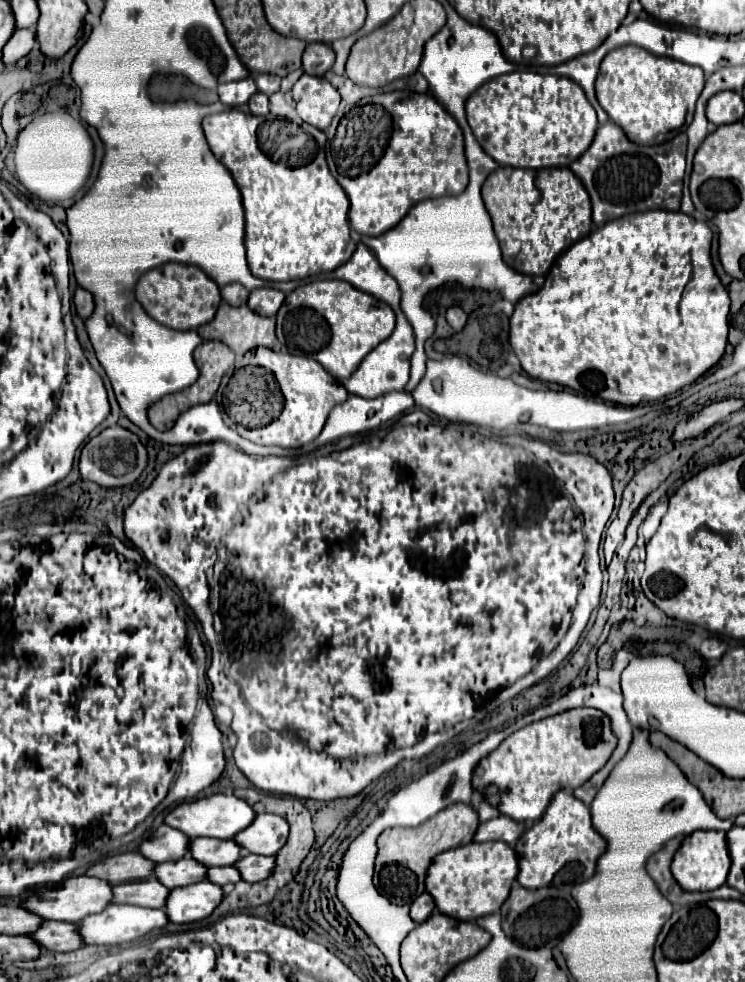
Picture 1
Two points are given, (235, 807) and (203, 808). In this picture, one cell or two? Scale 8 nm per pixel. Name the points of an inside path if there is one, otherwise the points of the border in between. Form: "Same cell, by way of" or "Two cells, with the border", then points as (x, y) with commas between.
Same cell, by way of (219, 802)

